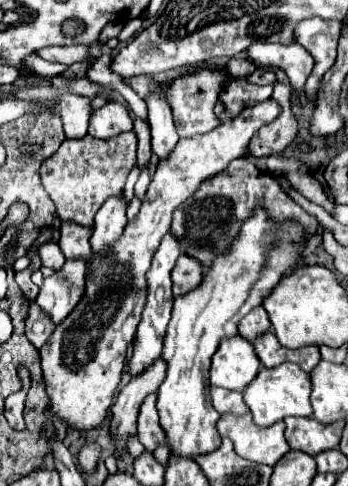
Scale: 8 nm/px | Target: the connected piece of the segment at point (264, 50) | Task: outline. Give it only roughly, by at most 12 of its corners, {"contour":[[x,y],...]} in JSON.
{"contour":[[253,43],[247,54],[280,67],[292,85],[292,115],[300,119],[300,91],[312,57],[300,45]]}

